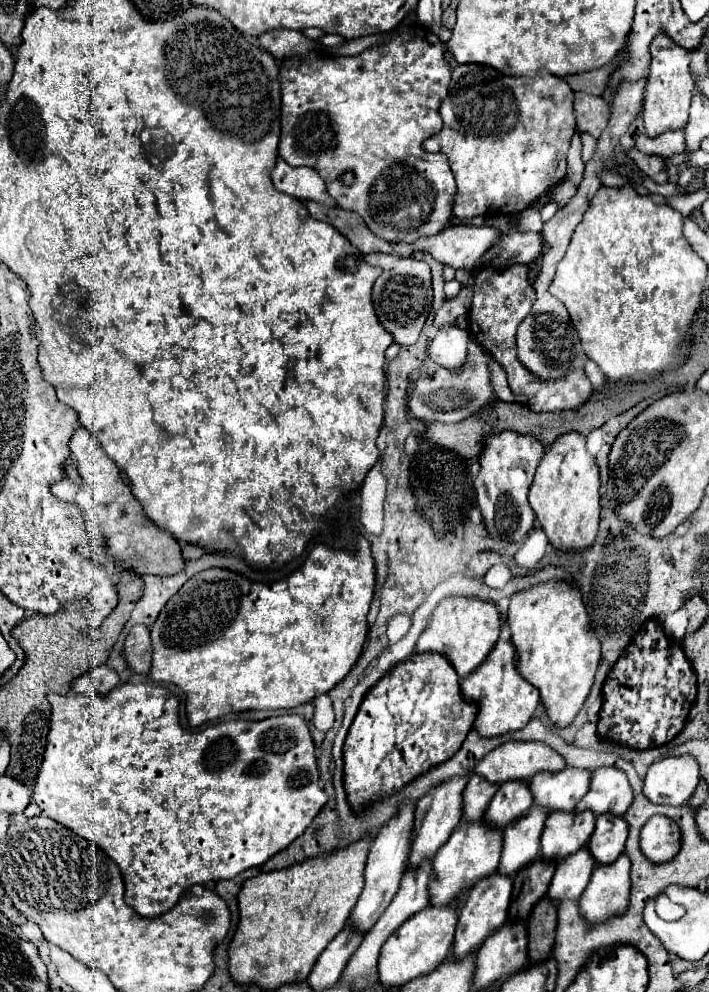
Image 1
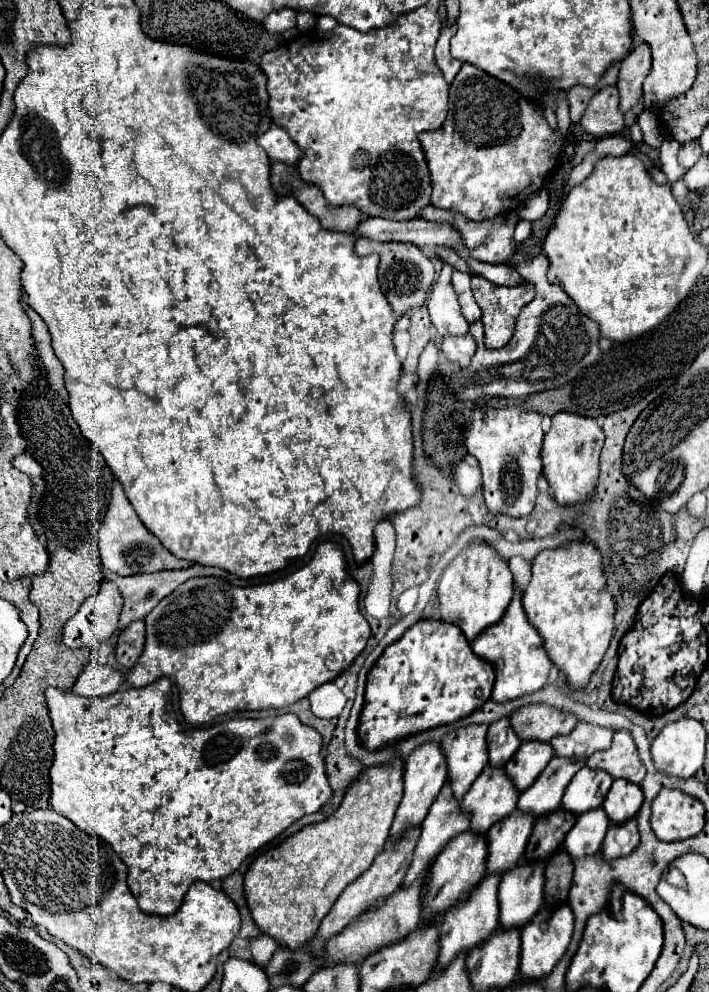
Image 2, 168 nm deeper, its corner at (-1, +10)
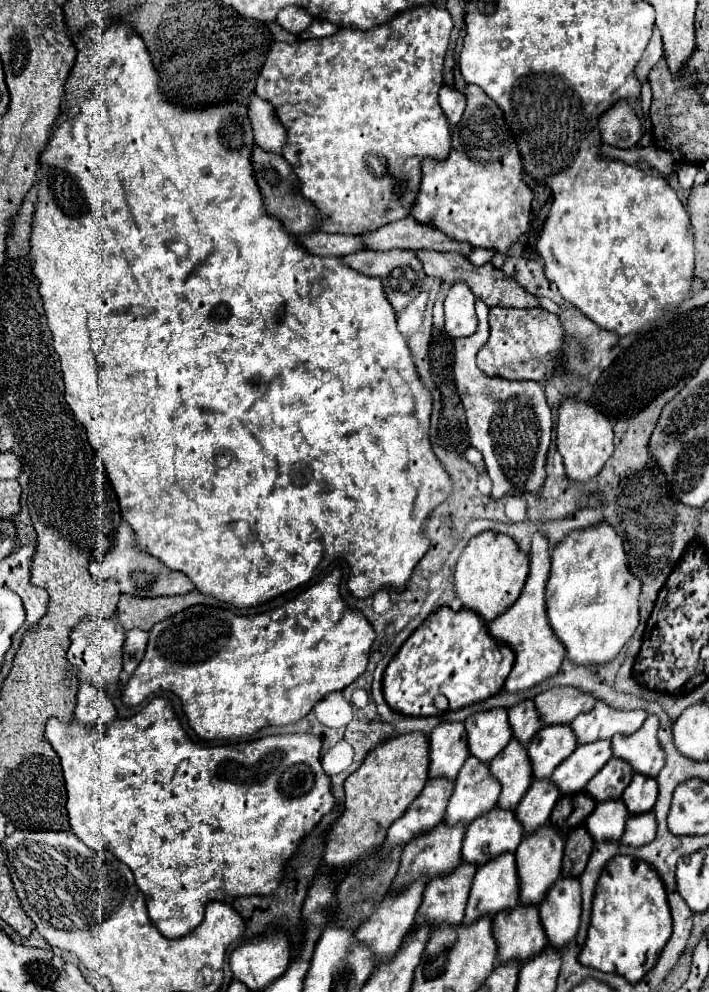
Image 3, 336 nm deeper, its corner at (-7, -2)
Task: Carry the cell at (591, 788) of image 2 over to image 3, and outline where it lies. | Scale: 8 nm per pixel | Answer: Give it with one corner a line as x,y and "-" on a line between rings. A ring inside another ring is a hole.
612,757
594,777
592,783
588,783
586,793
598,801
608,801
622,797
624,789
628,787
634,771
624,763
624,759

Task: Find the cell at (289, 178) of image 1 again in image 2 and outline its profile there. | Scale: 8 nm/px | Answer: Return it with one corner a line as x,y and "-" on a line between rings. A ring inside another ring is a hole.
276,125
270,127
270,131
266,131
260,139
258,145
268,153
268,157
272,161
282,161
286,165
296,167
298,161
302,159
302,151
300,147
288,137
288,133

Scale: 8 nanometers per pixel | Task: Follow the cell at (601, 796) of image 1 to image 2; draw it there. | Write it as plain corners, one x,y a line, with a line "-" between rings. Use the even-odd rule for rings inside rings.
616,731
612,737
612,747
588,759
586,765
590,769
606,771
612,779
626,779
636,785
640,785
646,775
646,769
638,759
636,745
626,731

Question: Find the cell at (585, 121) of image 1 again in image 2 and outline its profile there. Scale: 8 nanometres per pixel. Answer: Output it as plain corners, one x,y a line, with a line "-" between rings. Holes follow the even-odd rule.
614,85
602,87
590,99
580,125
594,137
616,135
624,127
624,115
618,111
618,89

